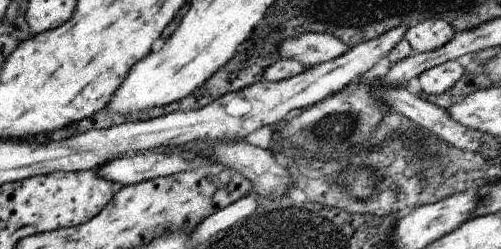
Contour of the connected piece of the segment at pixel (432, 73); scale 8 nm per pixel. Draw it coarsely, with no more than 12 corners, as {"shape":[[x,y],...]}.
{"shape":[[446,61],[420,73],[422,93],[440,95],[466,71]]}

